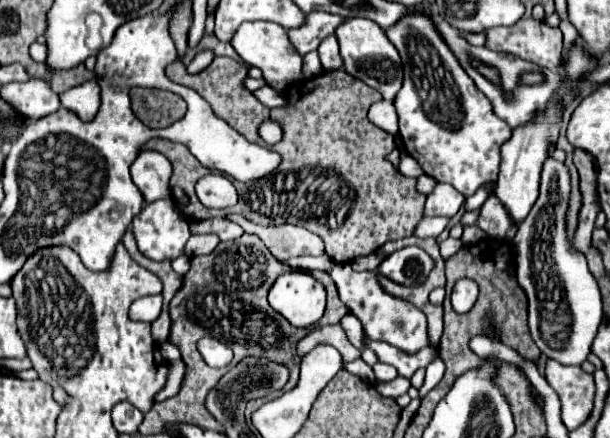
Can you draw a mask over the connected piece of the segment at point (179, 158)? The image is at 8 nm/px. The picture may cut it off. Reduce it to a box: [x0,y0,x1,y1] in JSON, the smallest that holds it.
[144,138,224,218]

